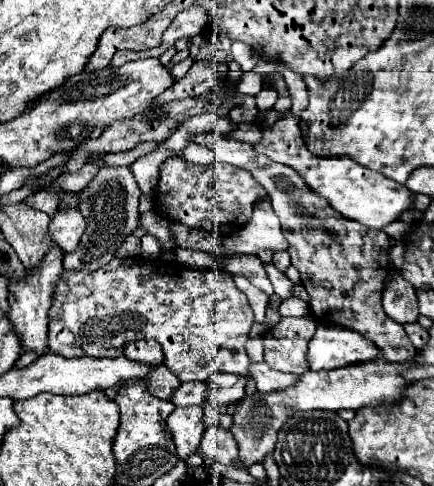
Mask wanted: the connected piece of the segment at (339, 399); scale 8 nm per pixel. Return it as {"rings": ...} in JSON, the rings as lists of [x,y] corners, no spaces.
{"rings":[[[388,360],[364,362],[354,366],[344,366],[330,372],[304,372],[300,376],[300,384],[296,388],[282,388],[276,392],[262,394],[258,392],[252,396],[244,396],[238,408],[232,414],[230,432],[238,442],[240,458],[246,464],[264,462],[266,454],[272,452],[276,444],[276,434],[286,422],[290,410],[342,410],[342,408],[364,408],[364,406],[382,406],[382,404],[396,404],[400,400],[402,390],[408,382],[402,378],[402,372],[408,370],[410,362],[392,364]]]}

